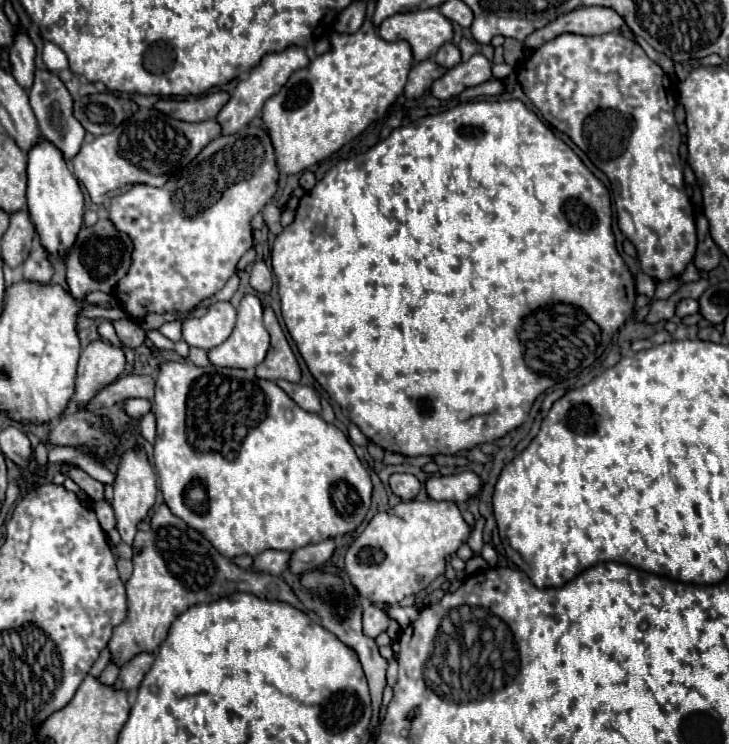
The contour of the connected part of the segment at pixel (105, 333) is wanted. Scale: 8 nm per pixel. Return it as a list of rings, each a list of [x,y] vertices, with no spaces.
[[[108,319],[100,321],[100,325],[98,325],[98,331],[100,331],[100,337],[102,337],[102,339],[108,339],[110,343],[116,343],[116,331],[114,331],[114,325],[112,325],[112,321],[108,321]]]

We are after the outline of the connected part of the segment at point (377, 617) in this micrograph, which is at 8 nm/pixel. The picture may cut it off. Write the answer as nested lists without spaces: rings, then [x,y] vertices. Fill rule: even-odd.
[[[368,605],[364,609],[364,633],[368,637],[376,637],[378,633],[386,631],[388,629],[388,623],[390,623],[390,617],[384,609],[376,607],[376,605]]]

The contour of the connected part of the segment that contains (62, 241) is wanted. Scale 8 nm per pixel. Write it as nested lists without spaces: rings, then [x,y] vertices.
[[[40,137],[40,141],[28,151],[28,211],[32,211],[32,221],[36,223],[36,231],[40,235],[40,243],[52,251],[52,259],[64,257],[64,251],[72,247],[72,239],[76,239],[76,231],[82,227],[84,215],[84,197],[78,179],[68,167],[62,151]]]

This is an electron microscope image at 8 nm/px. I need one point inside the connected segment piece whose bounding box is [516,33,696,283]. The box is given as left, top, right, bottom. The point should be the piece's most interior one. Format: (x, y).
(617, 105)

